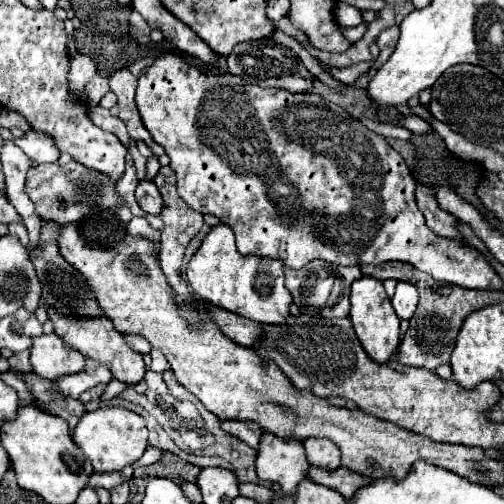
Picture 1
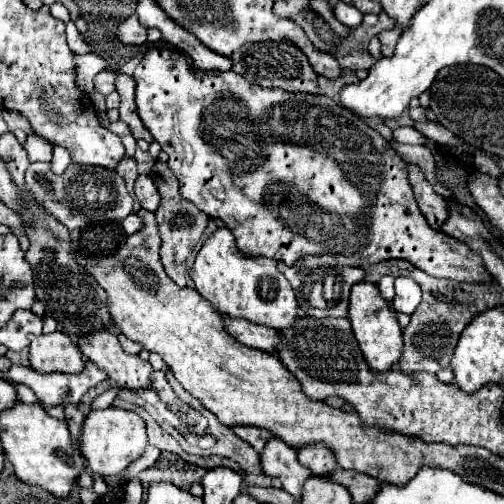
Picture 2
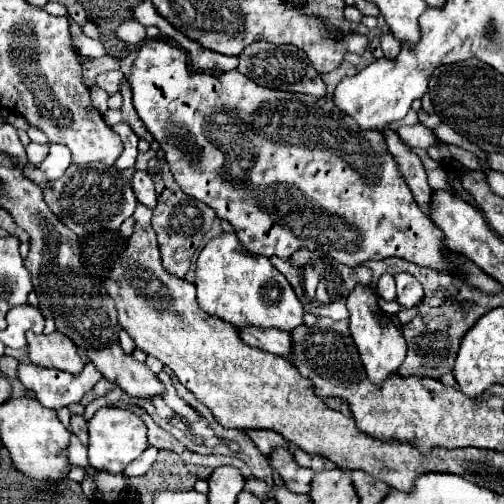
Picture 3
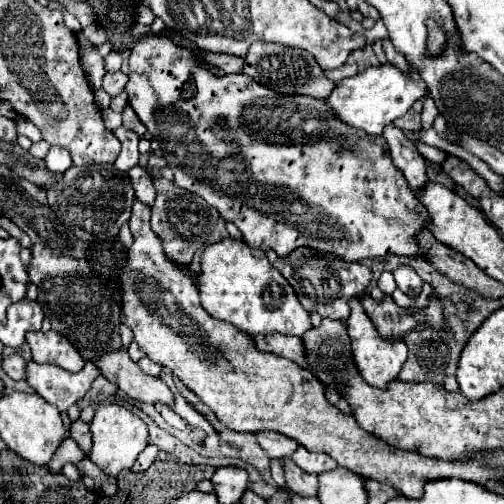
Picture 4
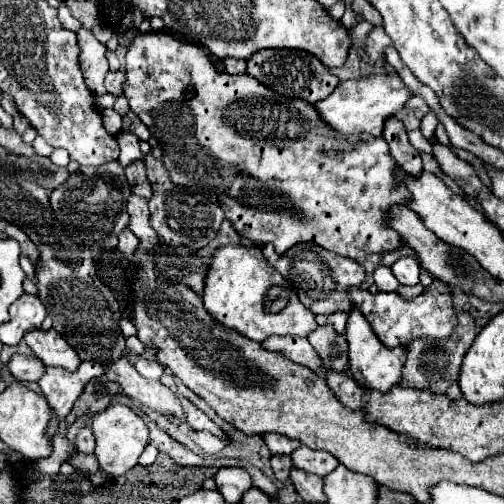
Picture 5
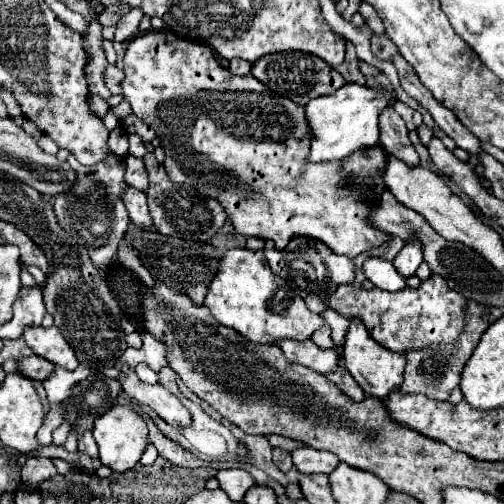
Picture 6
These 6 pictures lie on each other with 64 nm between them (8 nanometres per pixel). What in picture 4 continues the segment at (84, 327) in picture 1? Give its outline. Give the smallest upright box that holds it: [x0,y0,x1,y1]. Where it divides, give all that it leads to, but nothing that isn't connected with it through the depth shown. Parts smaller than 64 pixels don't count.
[96,348,172,404]

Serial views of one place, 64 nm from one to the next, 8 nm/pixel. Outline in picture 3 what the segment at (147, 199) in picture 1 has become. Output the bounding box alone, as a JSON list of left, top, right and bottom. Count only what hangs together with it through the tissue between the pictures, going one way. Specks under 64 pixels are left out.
[132,172,156,208]

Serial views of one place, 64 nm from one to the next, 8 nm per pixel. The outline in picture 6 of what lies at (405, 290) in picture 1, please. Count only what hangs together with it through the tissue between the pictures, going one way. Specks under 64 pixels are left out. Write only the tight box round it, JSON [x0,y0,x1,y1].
[394,242,422,278]

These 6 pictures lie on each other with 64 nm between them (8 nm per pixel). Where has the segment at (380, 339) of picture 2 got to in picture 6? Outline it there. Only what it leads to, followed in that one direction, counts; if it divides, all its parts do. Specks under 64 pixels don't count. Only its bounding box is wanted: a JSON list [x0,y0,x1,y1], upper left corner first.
[344,318,406,398]

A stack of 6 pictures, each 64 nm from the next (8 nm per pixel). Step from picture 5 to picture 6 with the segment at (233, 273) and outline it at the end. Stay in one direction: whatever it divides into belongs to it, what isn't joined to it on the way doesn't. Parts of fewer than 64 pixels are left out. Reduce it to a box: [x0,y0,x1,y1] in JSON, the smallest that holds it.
[204,248,326,344]

